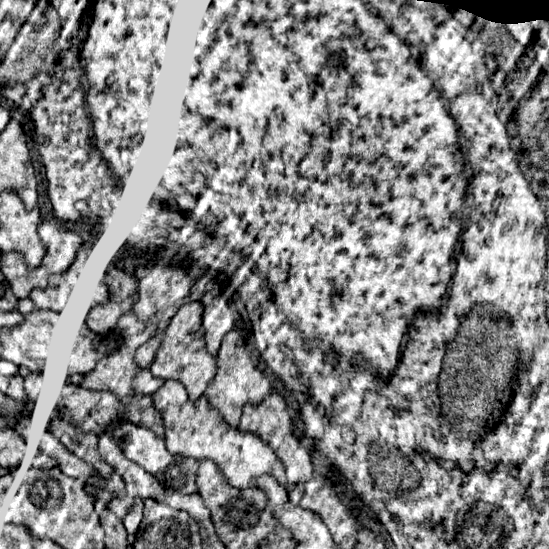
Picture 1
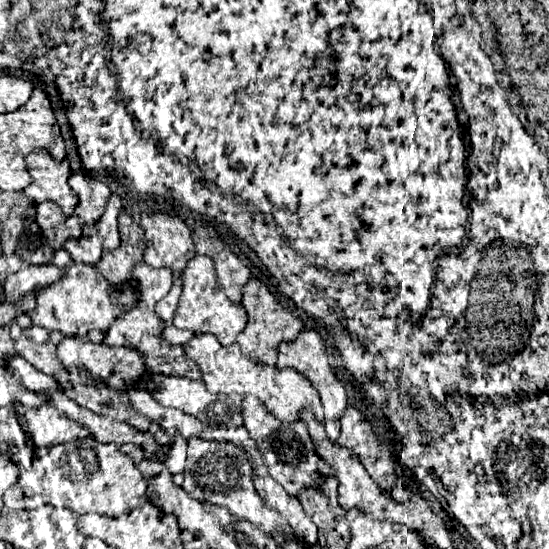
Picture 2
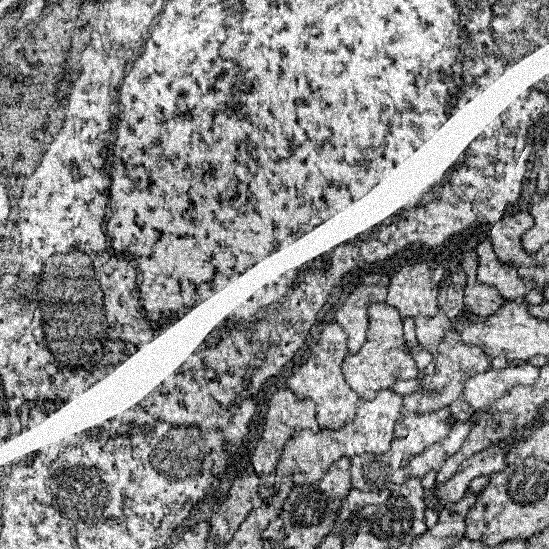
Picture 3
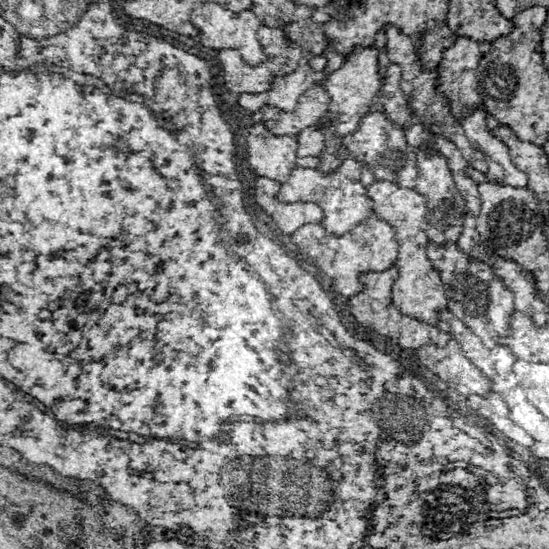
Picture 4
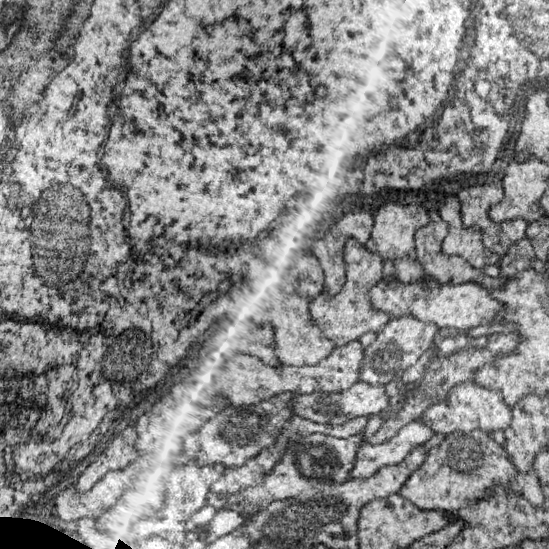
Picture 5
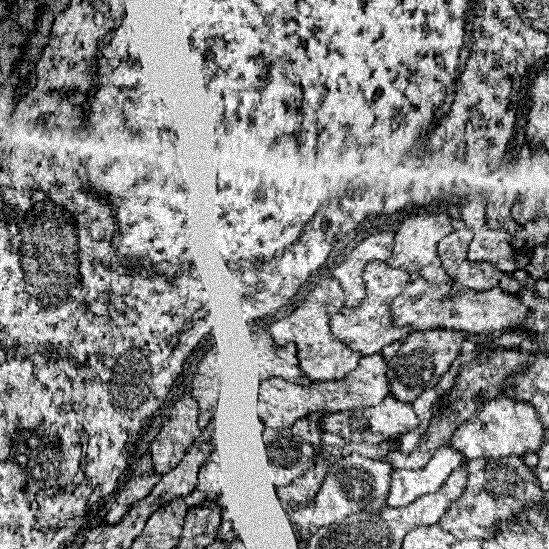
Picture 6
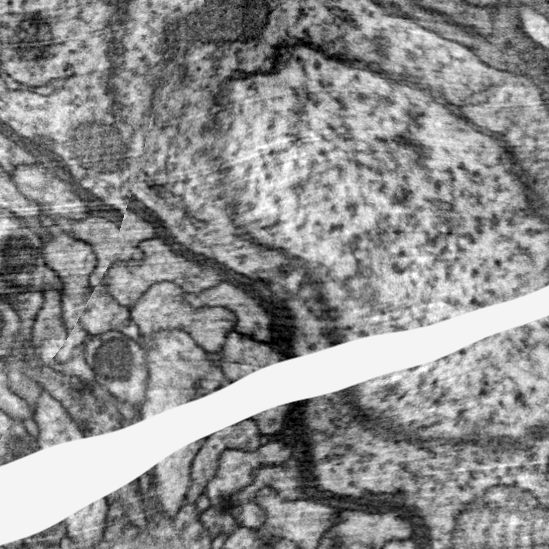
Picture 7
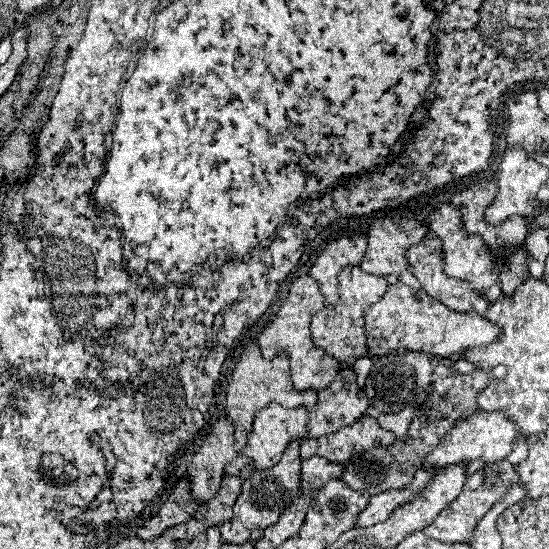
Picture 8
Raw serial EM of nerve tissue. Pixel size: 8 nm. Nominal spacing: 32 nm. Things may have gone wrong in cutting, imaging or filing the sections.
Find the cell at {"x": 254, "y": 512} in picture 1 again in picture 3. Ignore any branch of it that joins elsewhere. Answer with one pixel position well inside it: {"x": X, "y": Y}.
{"x": 309, "y": 514}

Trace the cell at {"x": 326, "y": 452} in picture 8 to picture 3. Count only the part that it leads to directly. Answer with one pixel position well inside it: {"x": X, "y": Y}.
{"x": 367, "y": 472}

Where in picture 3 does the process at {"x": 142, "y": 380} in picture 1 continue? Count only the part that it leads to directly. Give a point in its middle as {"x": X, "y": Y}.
{"x": 412, "y": 386}

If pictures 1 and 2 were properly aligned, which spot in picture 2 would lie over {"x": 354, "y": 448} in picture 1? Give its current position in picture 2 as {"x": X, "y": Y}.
{"x": 386, "y": 376}

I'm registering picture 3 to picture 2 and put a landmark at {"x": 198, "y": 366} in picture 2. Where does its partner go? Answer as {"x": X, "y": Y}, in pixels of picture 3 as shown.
{"x": 396, "y": 421}

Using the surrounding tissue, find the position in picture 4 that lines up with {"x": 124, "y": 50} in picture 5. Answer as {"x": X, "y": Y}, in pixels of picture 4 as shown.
{"x": 76, "y": 428}

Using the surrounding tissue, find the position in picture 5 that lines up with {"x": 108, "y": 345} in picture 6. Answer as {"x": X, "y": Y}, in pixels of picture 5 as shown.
{"x": 112, "y": 319}

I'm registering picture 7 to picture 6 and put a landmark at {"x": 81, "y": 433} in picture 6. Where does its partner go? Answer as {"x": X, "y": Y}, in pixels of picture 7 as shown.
{"x": 49, "y": 86}

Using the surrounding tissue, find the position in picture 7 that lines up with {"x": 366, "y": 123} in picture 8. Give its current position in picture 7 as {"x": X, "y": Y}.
{"x": 412, "y": 379}

